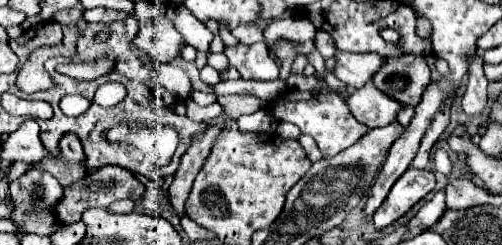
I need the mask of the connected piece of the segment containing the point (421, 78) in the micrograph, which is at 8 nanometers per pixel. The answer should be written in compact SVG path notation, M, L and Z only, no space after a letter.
M423 56L387 58L381 70L373 76L373 84L379 90L409 106L419 104L421 94L429 82L431 70Z

